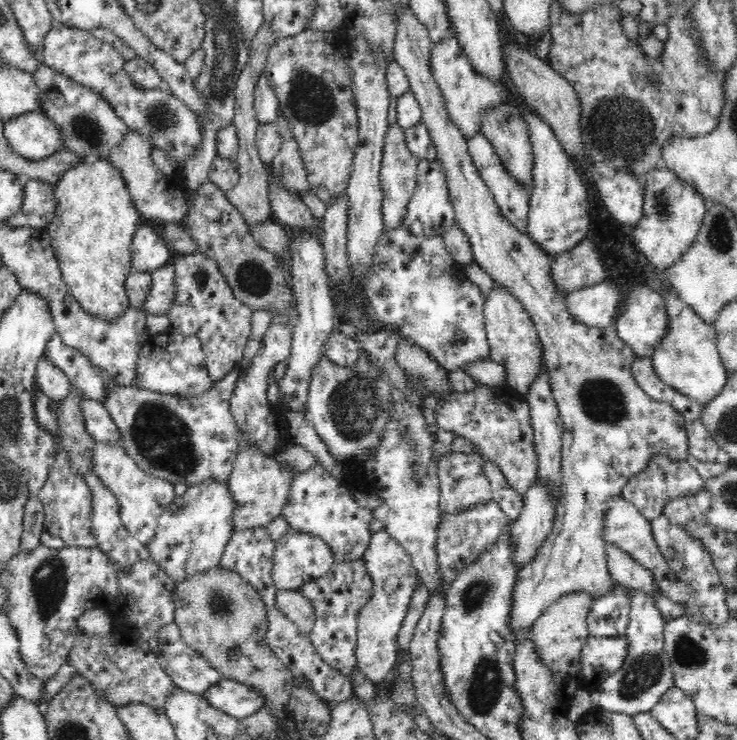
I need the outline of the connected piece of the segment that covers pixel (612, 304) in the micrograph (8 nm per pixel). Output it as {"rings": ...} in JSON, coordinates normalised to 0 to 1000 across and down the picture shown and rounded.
{"rings":[[[820,378],[806,386],[768,397],[771,422],[783,436],[798,442],[825,443],[836,438],[845,412],[844,392],[836,380]]]}

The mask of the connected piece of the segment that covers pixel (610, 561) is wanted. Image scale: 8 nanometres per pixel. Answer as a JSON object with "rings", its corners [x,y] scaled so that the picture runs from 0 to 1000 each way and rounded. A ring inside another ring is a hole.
{"rings":[[[824,735],[821,742],[825,770],[836,789],[852,796],[868,796],[887,808],[897,801],[887,777],[868,765],[851,746],[833,735]]]}

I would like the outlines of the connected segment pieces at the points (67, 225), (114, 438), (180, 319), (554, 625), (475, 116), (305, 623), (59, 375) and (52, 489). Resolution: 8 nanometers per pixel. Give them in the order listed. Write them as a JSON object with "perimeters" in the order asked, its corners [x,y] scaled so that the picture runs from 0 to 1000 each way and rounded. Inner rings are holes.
{"perimeters":[[[[114,214],[111,220],[106,220],[100,226],[95,226],[92,231],[87,230],[87,238],[76,247],[71,247],[76,284],[73,295],[62,307],[68,318],[69,334],[98,401],[122,426],[138,431],[138,435],[144,431],[153,434],[178,414],[170,381],[179,365],[178,331],[180,322],[186,307],[195,296],[185,284],[163,228],[149,222],[147,215],[138,214],[126,216]]],[[[118,536],[107,542],[117,582],[133,597],[164,601],[164,588],[138,543]]],[[[258,342],[236,345],[233,353],[239,392],[236,405],[224,424],[231,434],[225,449],[269,455],[280,478],[278,492],[285,512],[289,518],[299,516],[313,500],[326,497],[346,423],[318,400],[290,350],[274,342]]],[[[773,800],[748,816],[738,830],[725,839],[722,847],[720,864],[725,876],[735,897],[748,905],[752,935],[764,950],[775,947],[782,932],[788,928],[787,882],[799,861],[796,832],[806,811],[809,808],[794,800]]],[[[609,47],[596,58],[588,58],[583,72],[583,92],[589,108],[598,119],[604,145],[611,162],[623,173],[623,177],[638,189],[640,184],[653,178],[653,157],[659,147],[689,139],[687,120],[678,111],[668,111],[649,100],[638,86],[636,78],[630,73],[621,53]]],[[[376,796],[373,809],[380,827],[399,841],[410,857],[419,857],[425,851],[427,826],[408,800]]],[[[57,481],[50,491],[49,505],[50,526],[57,527],[61,535],[65,535],[68,543],[73,550],[79,545],[90,541],[96,532],[98,520],[92,509],[76,495],[71,493],[62,482]]],[[[79,607],[71,631],[68,631],[61,657],[52,666],[52,674],[61,692],[61,715],[90,735],[92,743],[123,742],[132,738],[125,716],[125,688],[128,672],[111,641],[100,641],[95,620],[88,608]]]]}

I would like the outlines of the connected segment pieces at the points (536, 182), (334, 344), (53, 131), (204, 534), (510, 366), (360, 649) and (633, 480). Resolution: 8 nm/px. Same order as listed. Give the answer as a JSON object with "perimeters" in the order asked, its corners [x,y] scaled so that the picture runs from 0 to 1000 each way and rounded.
{"perimeters":[[[[718,143],[708,145],[706,149],[708,159],[716,169],[725,208],[718,296],[711,314],[733,338],[745,347],[753,347],[757,342],[773,338],[792,324],[801,305],[798,259],[795,259],[795,249],[790,246],[792,241],[782,234],[775,212],[767,205],[748,170],[738,165],[722,146],[716,146]]],[[[461,447],[450,449],[440,464],[442,482],[456,496],[483,496],[488,484],[487,465]]],[[[41,150],[4,165],[4,180],[11,188],[14,199],[19,207],[41,218],[57,218],[58,214],[68,212],[73,205],[90,203],[84,186],[84,180],[77,168],[68,162],[58,150]]],[[[281,650],[271,655],[255,658],[248,670],[242,670],[237,677],[225,685],[214,701],[210,726],[198,734],[198,741],[209,759],[221,773],[239,788],[269,776],[269,773],[280,773],[288,768],[296,766],[300,758],[305,738],[312,732],[316,723],[316,677],[309,653],[293,653],[293,650]]],[[[670,384],[655,411],[658,447],[665,466],[665,485],[681,493],[689,505],[689,522],[712,535],[737,497],[737,466],[725,434],[710,411],[682,386]]],[[[524,718],[509,719],[502,726],[499,741],[493,749],[497,758],[499,776],[506,784],[506,801],[499,816],[488,824],[486,831],[486,861],[482,876],[484,903],[491,907],[499,919],[512,924],[521,920],[529,905],[539,895],[539,862],[545,849],[547,835],[551,832],[558,803],[563,795],[573,788],[567,772],[558,764],[556,750],[535,730]]],[[[887,615],[879,623],[875,634],[855,645],[852,654],[844,659],[843,670],[849,678],[862,681],[871,697],[886,704],[900,695],[901,682],[906,676],[947,668],[947,662],[953,659],[955,659],[955,647],[938,627],[929,622],[916,623],[906,616]]]]}

